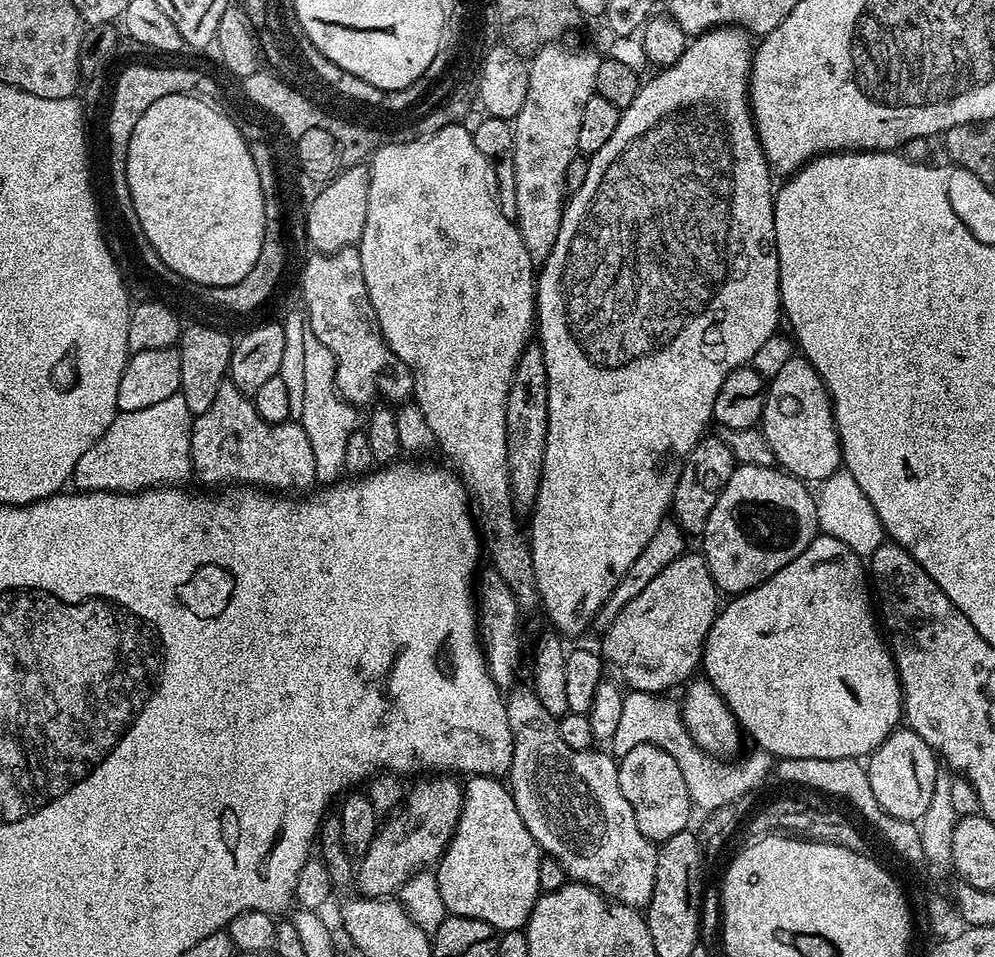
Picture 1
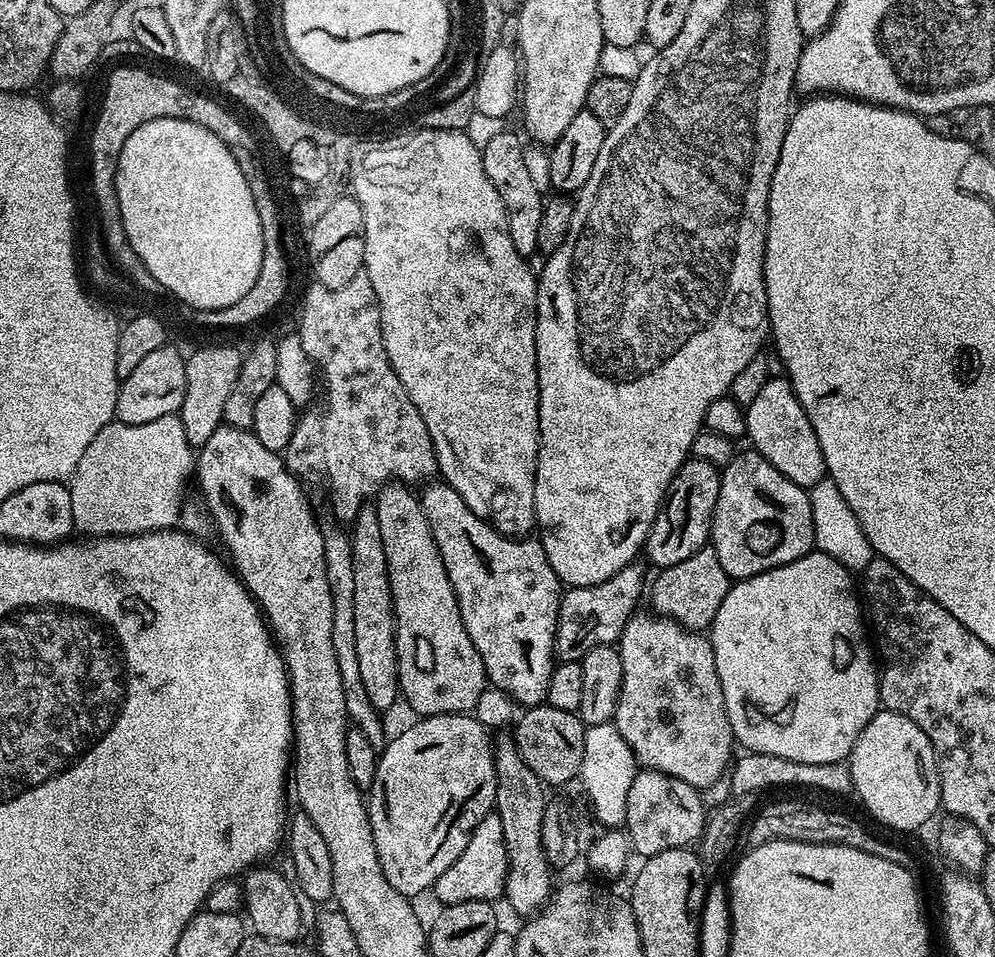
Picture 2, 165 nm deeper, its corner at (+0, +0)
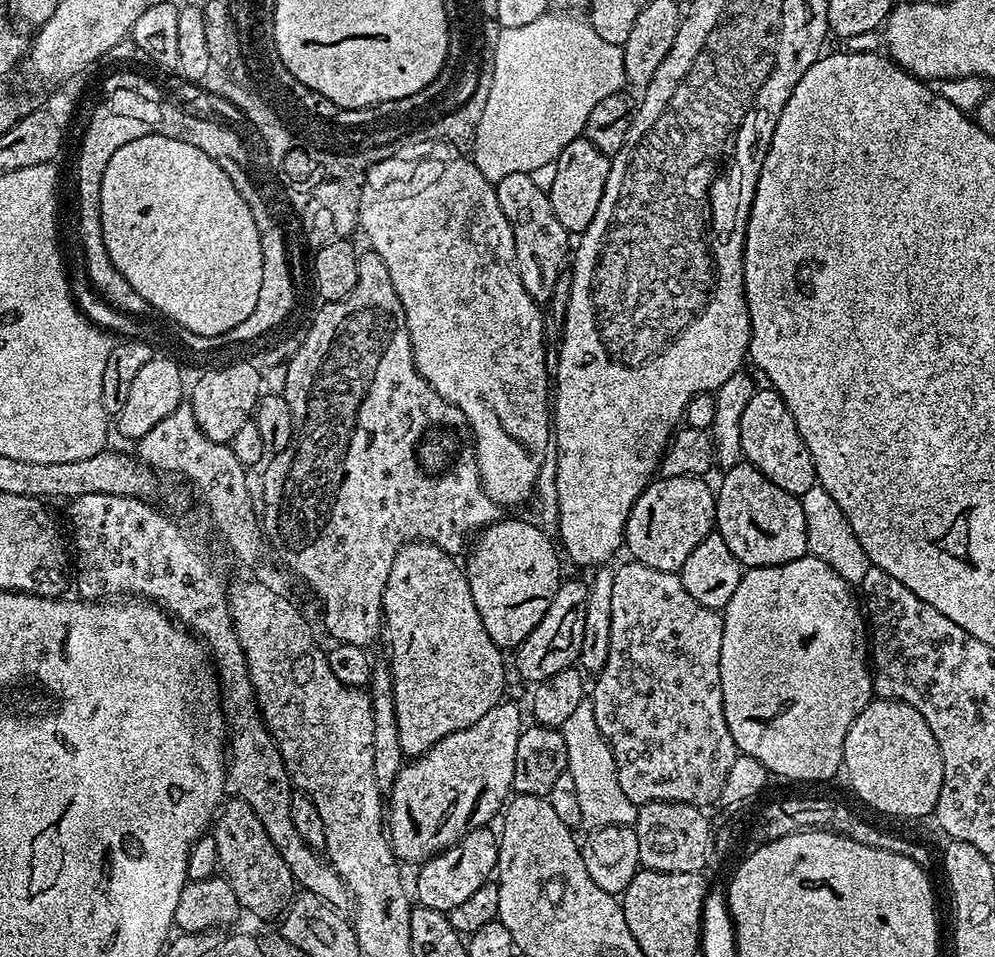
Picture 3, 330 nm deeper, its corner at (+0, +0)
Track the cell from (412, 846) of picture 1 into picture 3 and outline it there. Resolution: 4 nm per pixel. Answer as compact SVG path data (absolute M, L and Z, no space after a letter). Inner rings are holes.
M501 702L486 710L474 726L446 734L430 750L400 765L394 786L386 796L386 831L397 861L409 860L413 866L419 865L436 853L452 848L467 832L491 825L491 820L501 815L506 801L513 795L514 754L518 754L521 731L519 706Z

